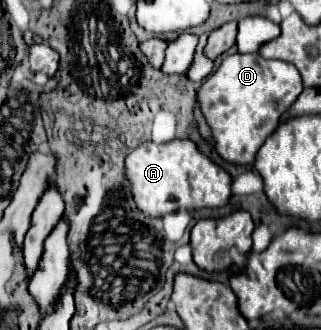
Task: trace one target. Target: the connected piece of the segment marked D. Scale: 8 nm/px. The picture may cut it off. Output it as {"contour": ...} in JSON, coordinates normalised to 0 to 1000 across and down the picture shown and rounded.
{"contour":[[[810,161],[704,167],[685,203],[617,270],[617,318],[642,373],[660,391],[660,415],[673,427],[673,458],[685,464],[685,476],[723,494],[785,494],[810,439],[866,385],[872,355],[910,324],[910,312],[928,300],[941,270],[947,264],[941,264],[935,215],[897,185],[822,179],[810,173]]]}

